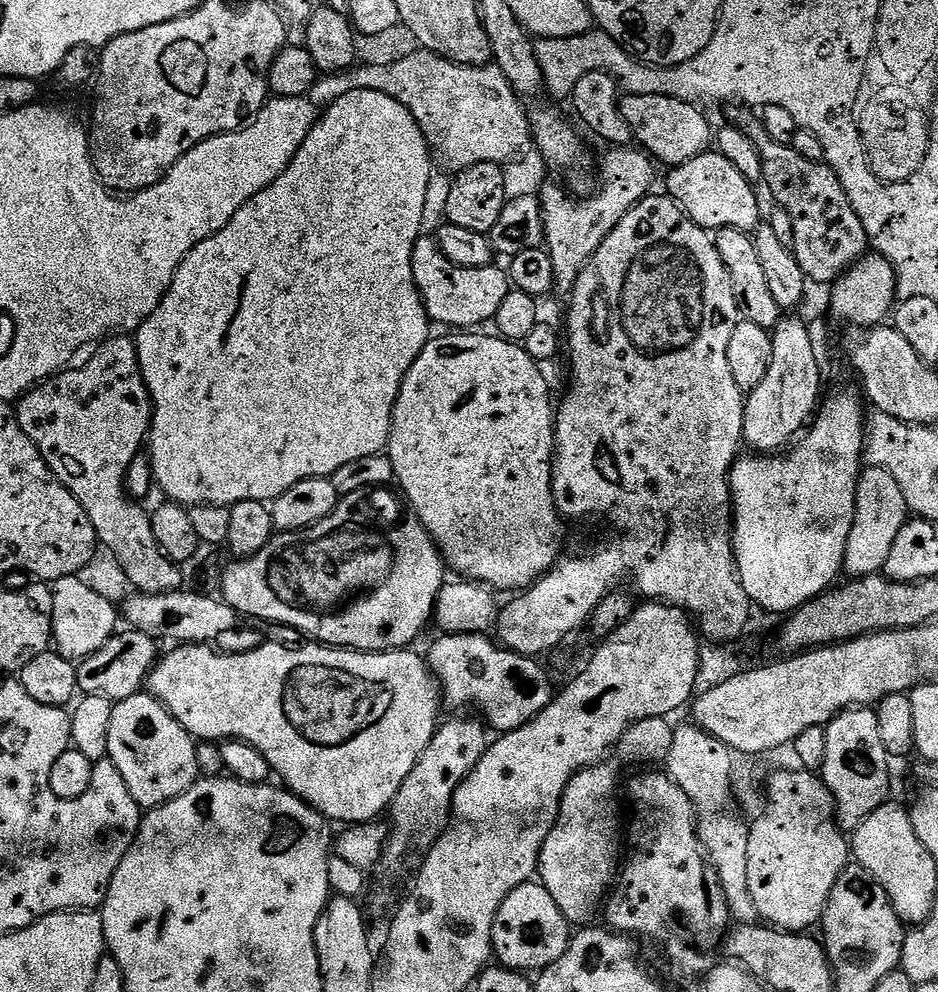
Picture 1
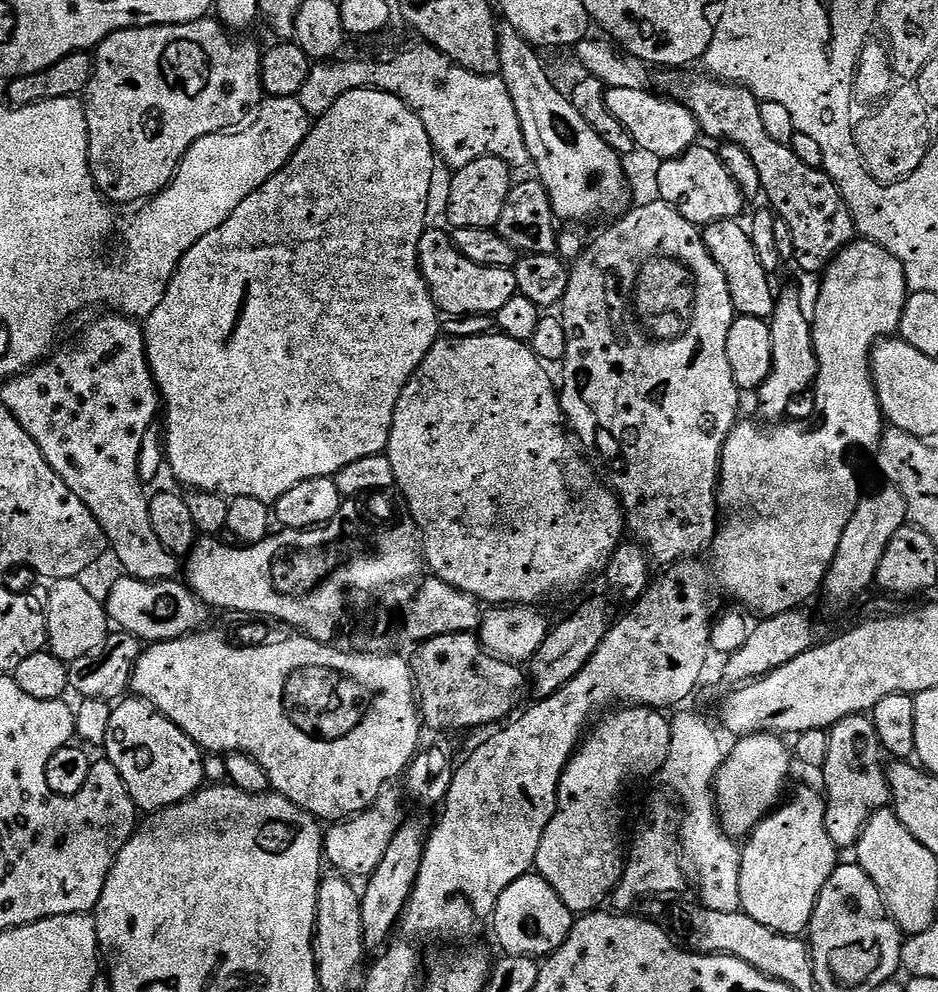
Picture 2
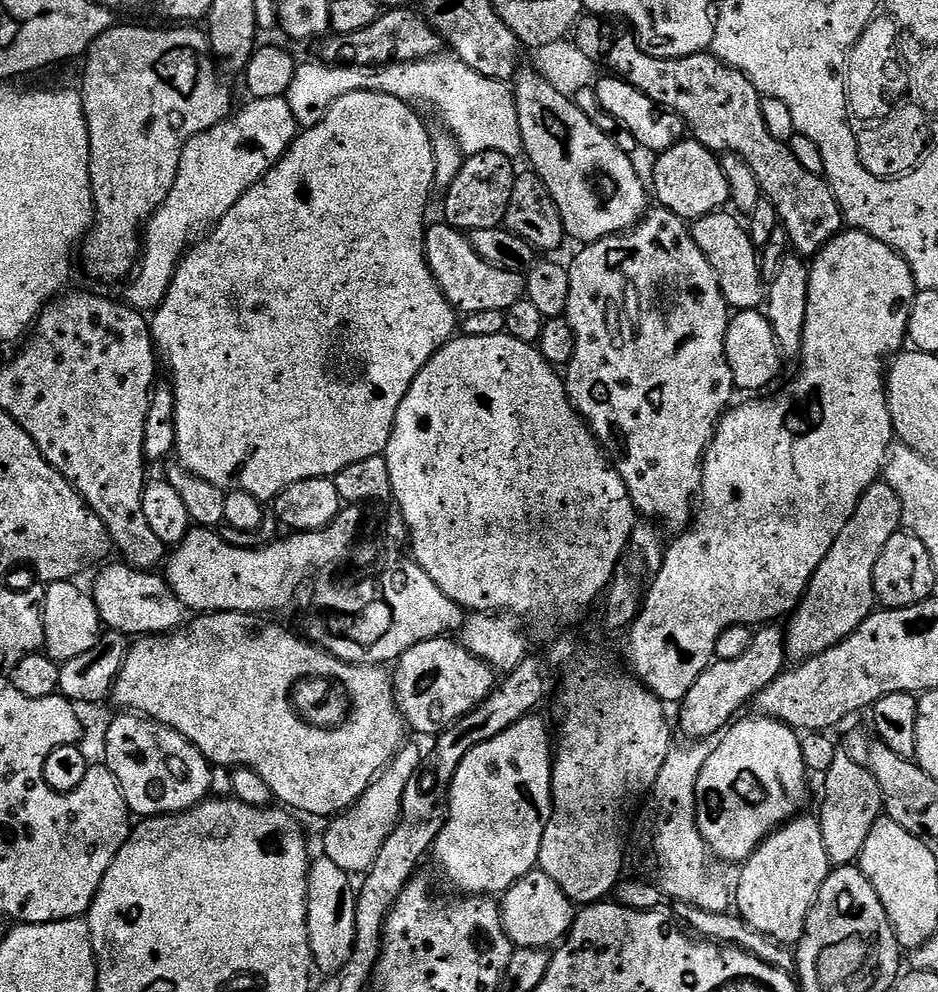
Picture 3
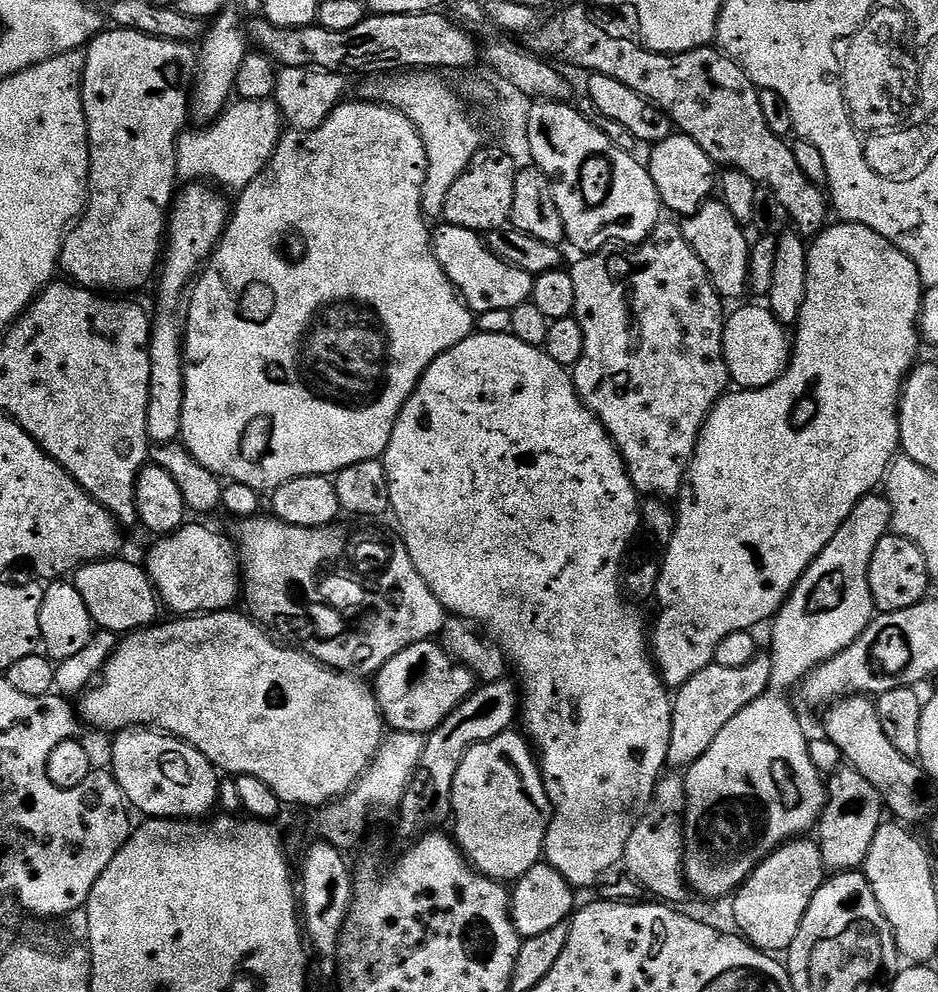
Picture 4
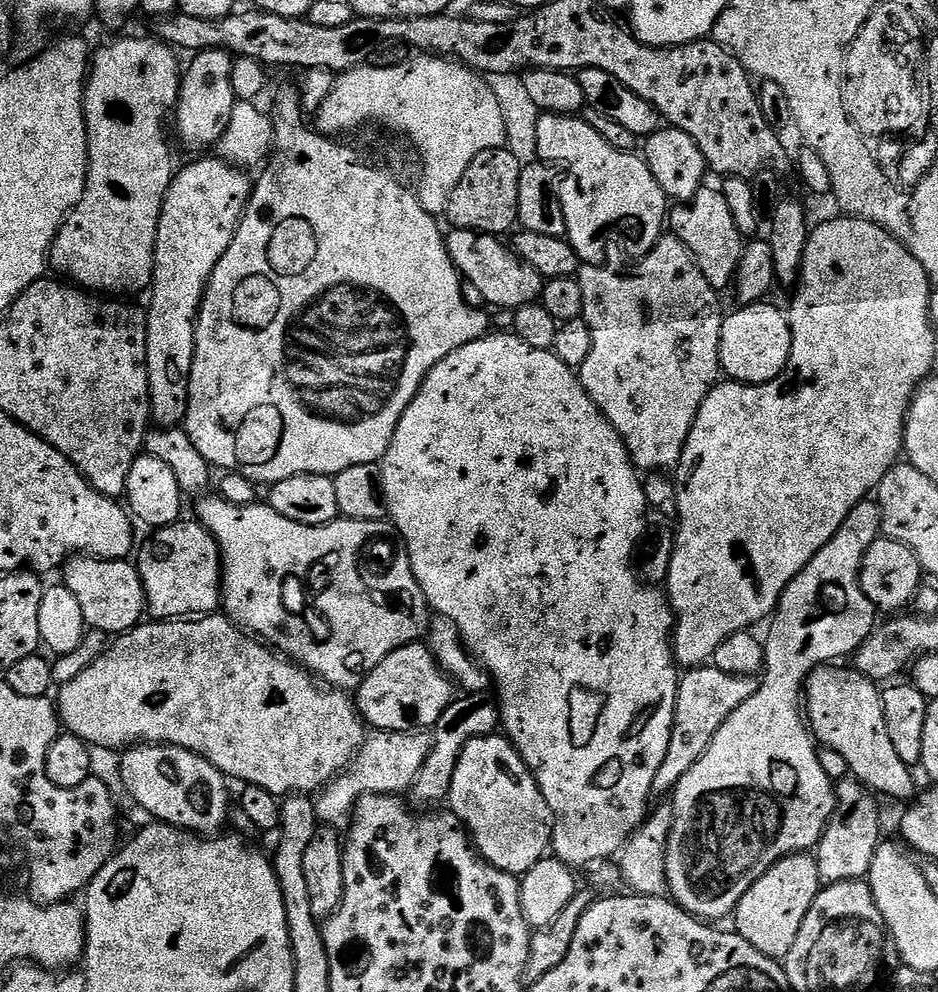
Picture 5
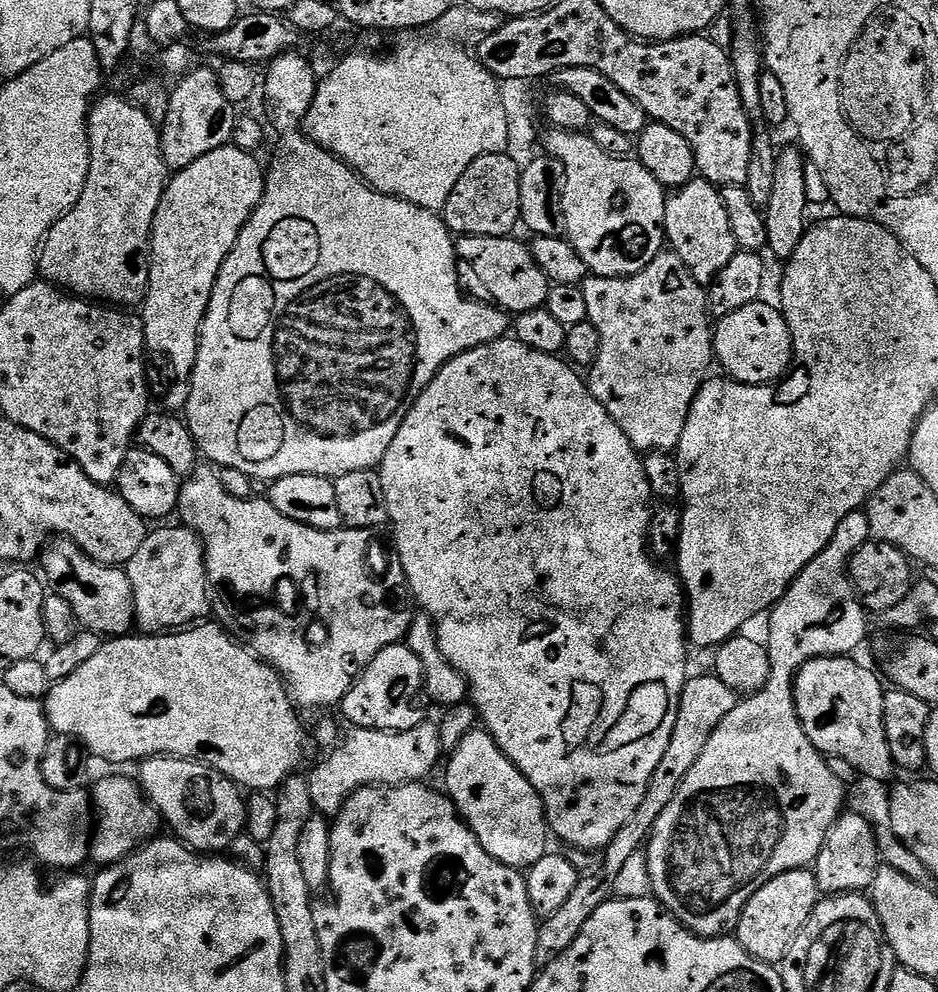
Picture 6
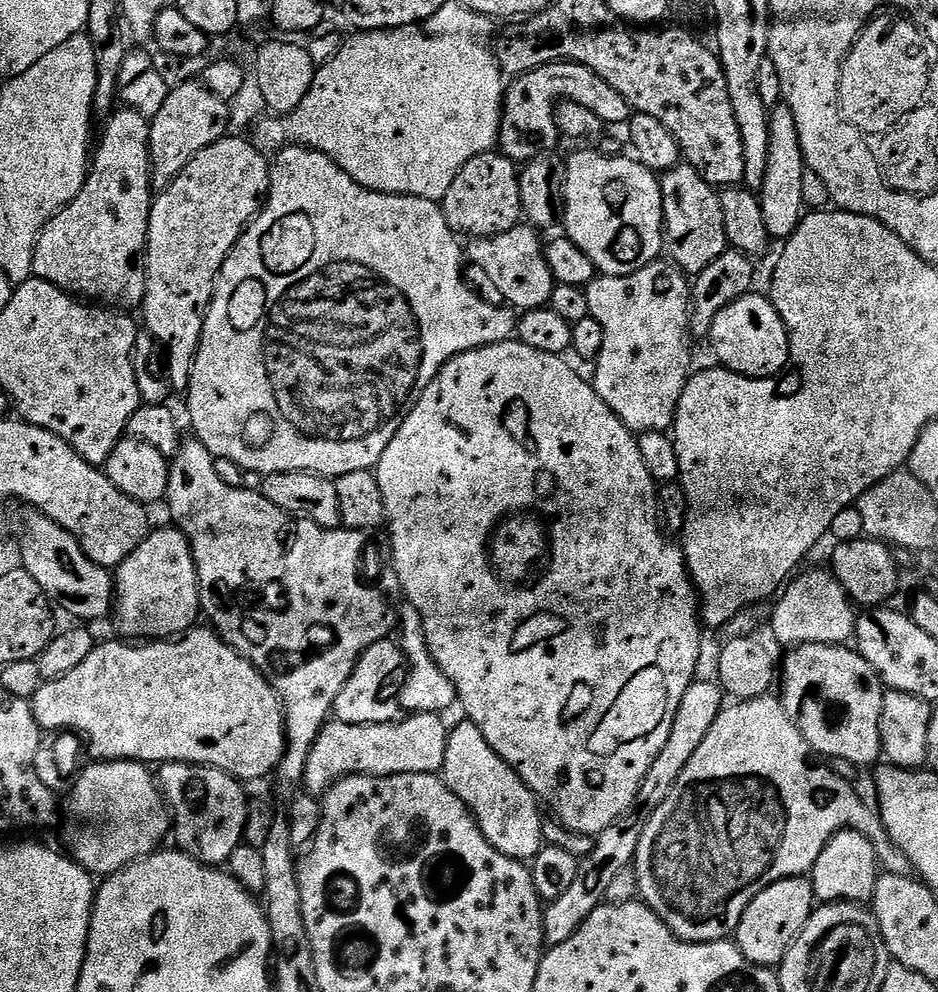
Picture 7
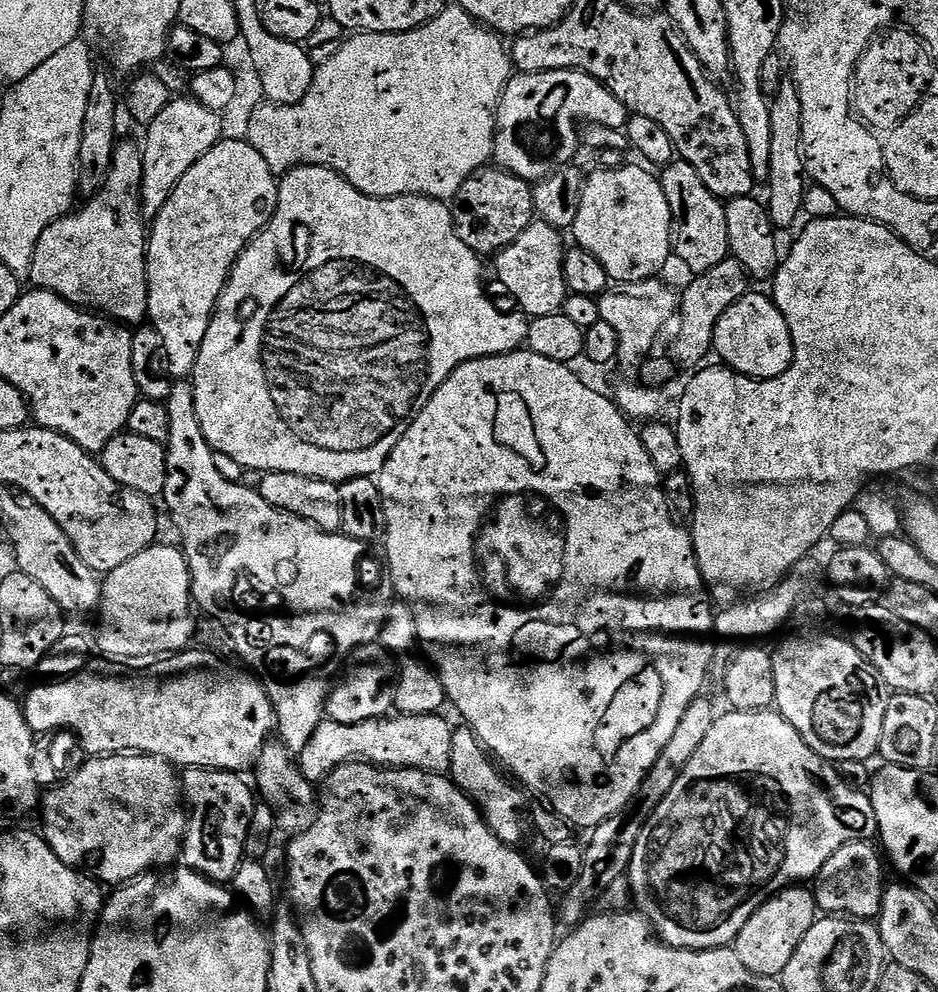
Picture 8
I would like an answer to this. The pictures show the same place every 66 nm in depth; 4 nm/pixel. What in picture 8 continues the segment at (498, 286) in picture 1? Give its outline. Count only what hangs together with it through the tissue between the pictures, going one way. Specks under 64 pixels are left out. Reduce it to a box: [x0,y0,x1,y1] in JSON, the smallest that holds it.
[495,218,570,318]

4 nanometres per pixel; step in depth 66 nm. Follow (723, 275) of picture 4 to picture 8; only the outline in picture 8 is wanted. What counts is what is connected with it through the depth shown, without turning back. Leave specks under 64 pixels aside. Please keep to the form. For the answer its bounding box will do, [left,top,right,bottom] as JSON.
[658,159,730,274]

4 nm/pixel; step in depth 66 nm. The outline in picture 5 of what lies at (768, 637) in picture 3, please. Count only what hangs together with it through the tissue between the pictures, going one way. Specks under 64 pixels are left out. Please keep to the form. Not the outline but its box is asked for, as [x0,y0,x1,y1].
[653,666,760,798]

